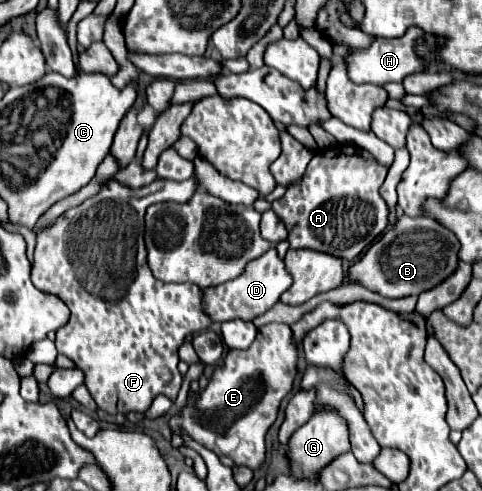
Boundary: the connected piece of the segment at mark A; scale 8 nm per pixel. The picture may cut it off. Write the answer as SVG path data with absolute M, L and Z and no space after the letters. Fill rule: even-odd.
M335 146L315 152L303 180L291 184L283 198L273 202L273 212L283 220L291 248L311 248L355 260L389 226L389 206L379 196L387 168L357 146Z

